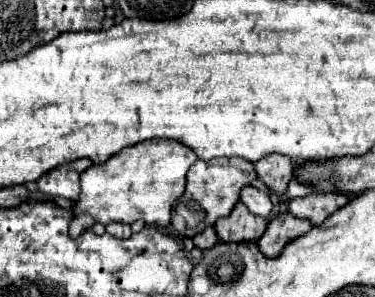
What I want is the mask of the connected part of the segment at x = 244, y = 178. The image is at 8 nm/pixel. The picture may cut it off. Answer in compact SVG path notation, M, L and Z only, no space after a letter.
M201 159L195 161L195 165L187 173L187 189L173 207L171 217L173 229L177 229L187 237L201 233L207 225L213 225L219 217L229 215L241 197L239 195L241 187L251 185L255 179L257 173L253 171L253 163L249 163L247 159L211 159L209 163Z

